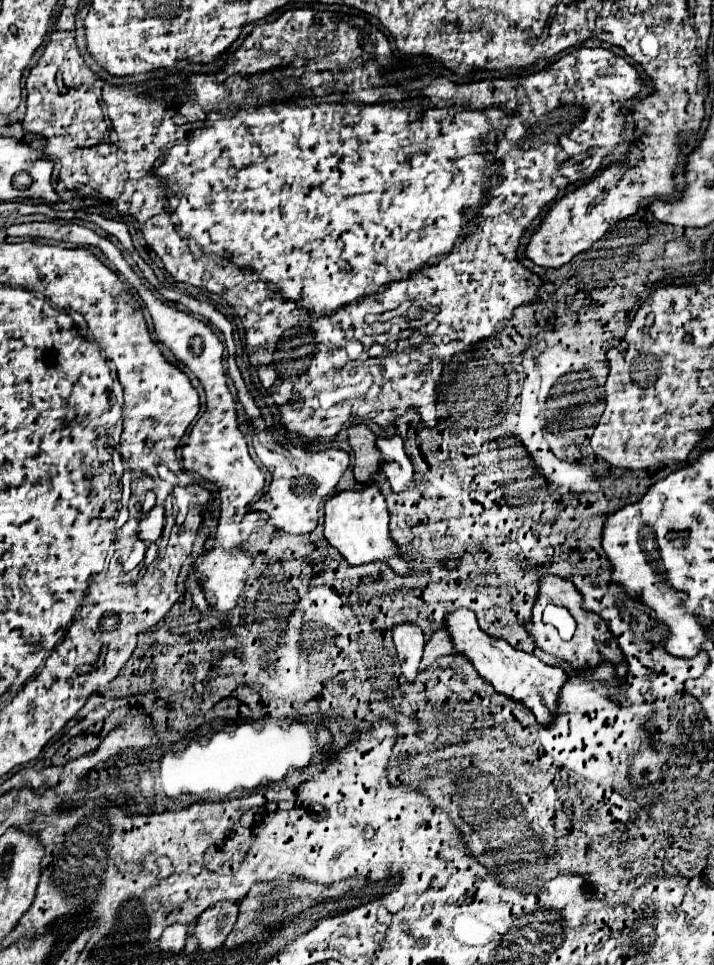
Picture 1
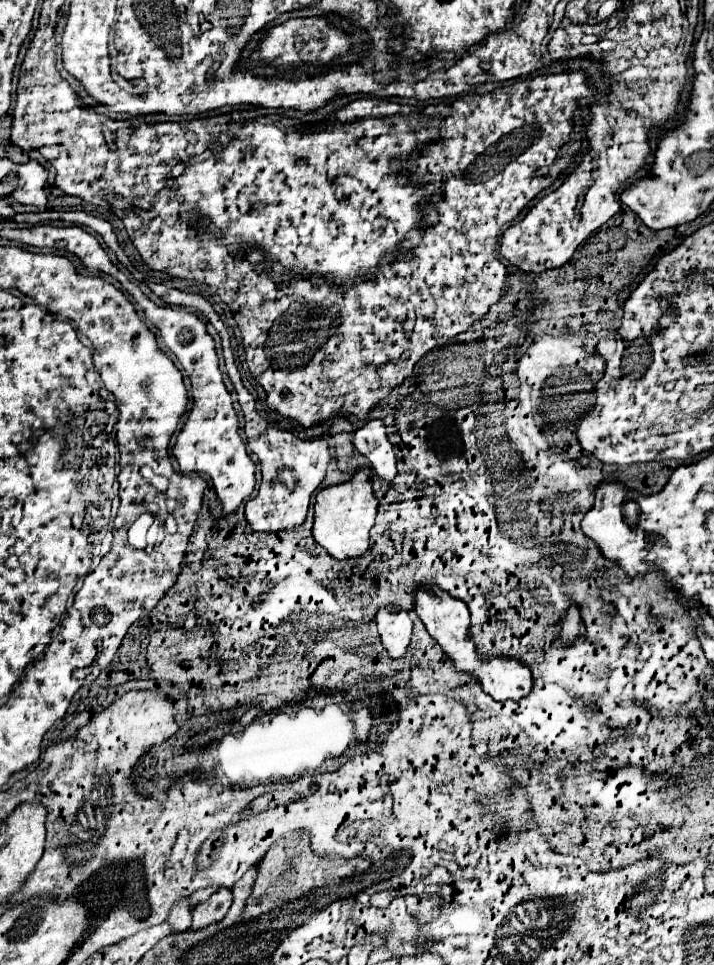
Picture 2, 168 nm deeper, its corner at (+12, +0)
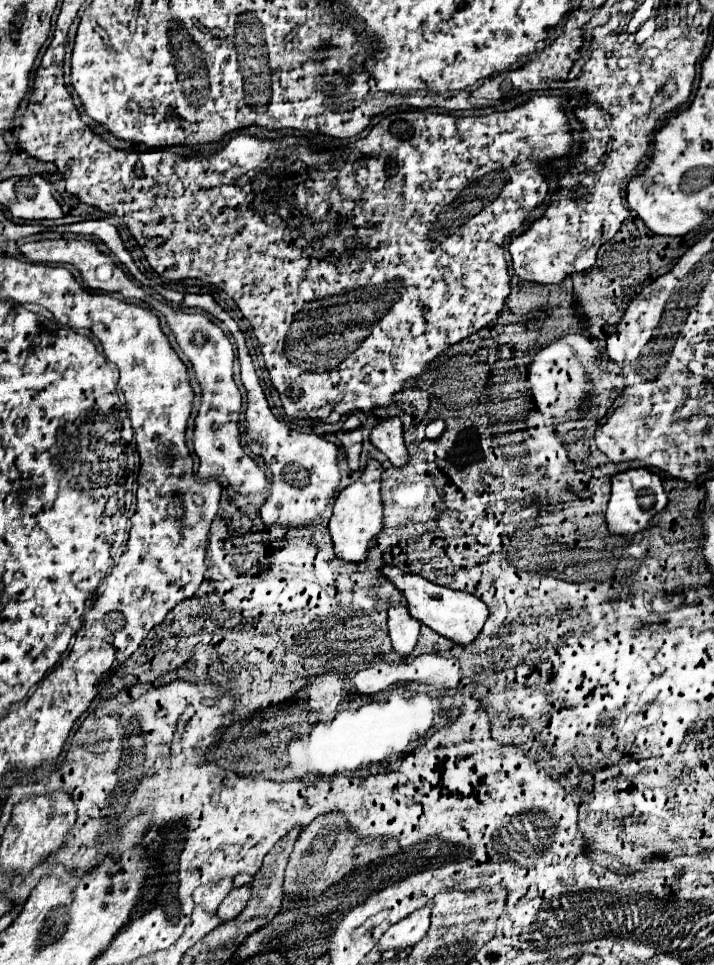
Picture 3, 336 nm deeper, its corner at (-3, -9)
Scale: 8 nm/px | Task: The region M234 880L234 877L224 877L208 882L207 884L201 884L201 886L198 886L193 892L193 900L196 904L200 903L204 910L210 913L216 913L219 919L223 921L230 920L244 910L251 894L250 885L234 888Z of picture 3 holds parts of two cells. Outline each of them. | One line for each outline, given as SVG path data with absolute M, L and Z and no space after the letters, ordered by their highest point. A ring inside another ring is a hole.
M224 877L213 880L207 884L201 884L193 892L193 900L200 903L204 910L215 913L222 900L229 894L234 886L234 877Z
M250 885L240 886L240 888L232 887L232 890L230 890L229 894L222 900L222 903L215 912L216 915L223 921L238 916L238 914L244 910L246 903L248 903L250 894Z

